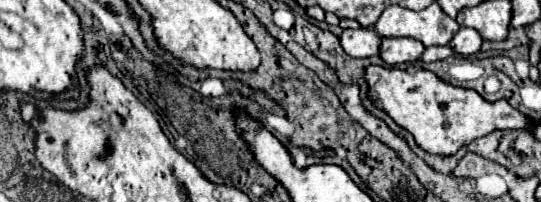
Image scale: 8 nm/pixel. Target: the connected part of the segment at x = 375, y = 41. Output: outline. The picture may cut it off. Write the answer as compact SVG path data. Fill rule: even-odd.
M344 29L340 45L350 57L372 57L380 51L380 37L372 29Z

